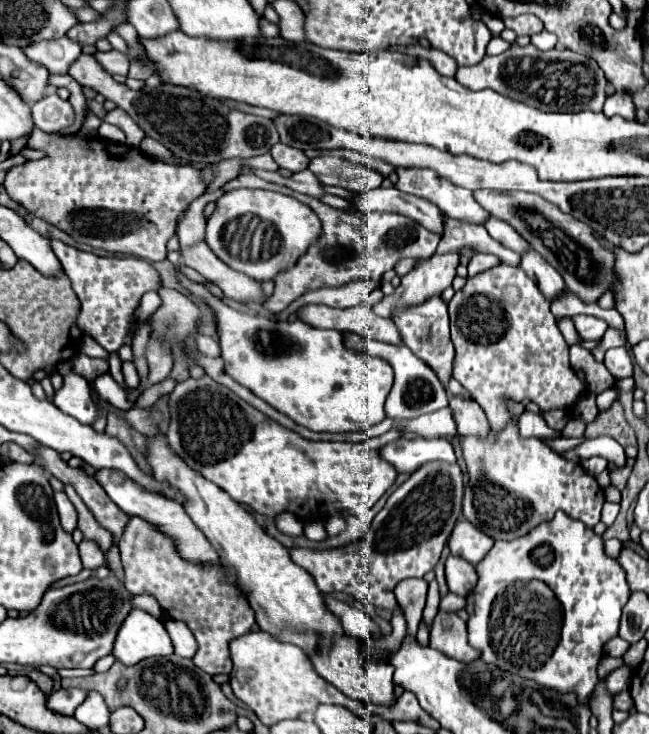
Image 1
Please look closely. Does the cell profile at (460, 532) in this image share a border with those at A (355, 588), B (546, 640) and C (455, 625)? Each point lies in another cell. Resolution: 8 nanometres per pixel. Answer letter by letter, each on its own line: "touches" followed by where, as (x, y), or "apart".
A: touches (451, 531)
B: touches (485, 554)
C: apart

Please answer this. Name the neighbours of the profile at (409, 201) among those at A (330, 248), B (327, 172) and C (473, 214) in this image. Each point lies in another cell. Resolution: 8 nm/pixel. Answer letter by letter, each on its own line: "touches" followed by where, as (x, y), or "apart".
A: touches (403, 216)
B: touches (369, 190)
C: touches (422, 197)

